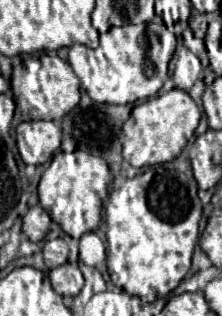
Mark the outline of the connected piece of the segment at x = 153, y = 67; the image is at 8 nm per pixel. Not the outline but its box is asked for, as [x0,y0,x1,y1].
[68,23,176,105]

